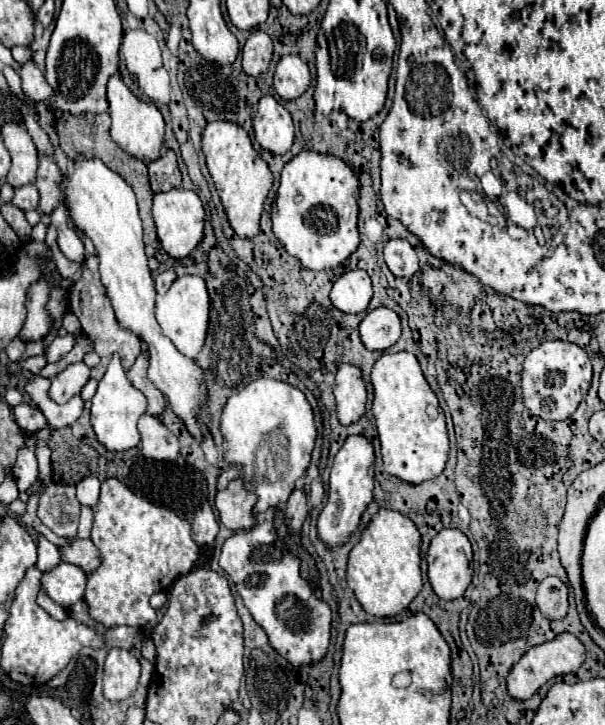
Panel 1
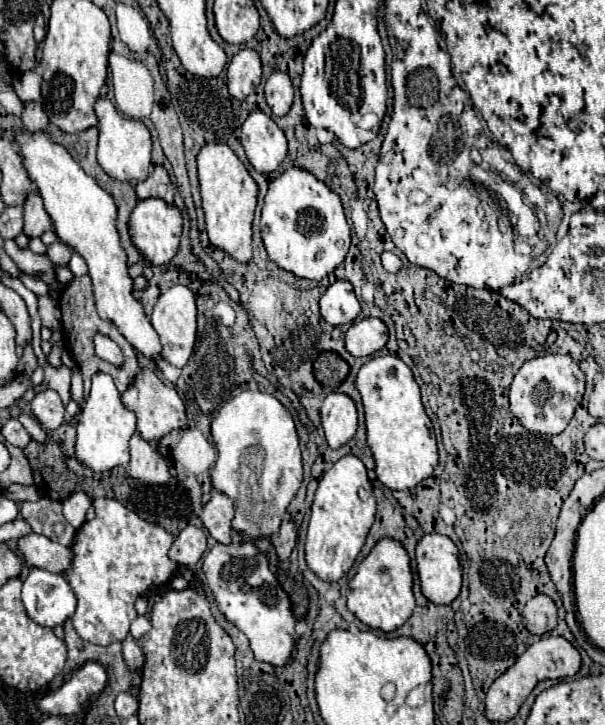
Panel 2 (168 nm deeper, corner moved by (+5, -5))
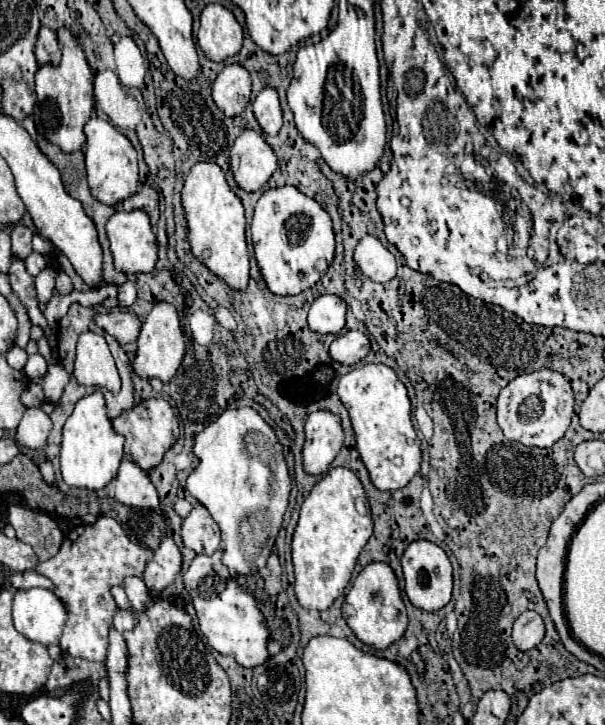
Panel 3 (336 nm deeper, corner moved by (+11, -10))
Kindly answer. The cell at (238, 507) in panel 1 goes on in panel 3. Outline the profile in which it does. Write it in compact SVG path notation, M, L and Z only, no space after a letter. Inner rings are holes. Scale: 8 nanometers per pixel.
M194 505L192 513L184 519L182 539L184 545L196 553L212 555L216 549L220 549L220 527L204 505Z

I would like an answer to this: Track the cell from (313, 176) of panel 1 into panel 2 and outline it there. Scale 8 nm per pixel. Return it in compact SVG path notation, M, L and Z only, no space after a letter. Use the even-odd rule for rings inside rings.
M288 168L270 182L260 228L268 258L298 278L322 280L344 262L350 248L350 226L340 198L302 168Z

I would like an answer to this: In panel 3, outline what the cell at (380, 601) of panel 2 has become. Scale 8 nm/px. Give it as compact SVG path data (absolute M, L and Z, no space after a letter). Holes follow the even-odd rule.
M374 561L374 563L368 563L358 573L358 577L352 583L352 589L348 591L344 599L342 617L346 619L348 627L354 631L354 635L362 643L372 645L376 649L386 649L388 645L392 645L404 635L406 625L408 625L408 615L402 601L398 577L388 563Z

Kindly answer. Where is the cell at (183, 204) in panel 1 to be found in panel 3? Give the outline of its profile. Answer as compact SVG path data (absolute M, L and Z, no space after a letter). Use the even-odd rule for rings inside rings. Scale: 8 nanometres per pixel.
M118 209L112 219L106 223L108 239L110 239L110 251L114 255L116 269L124 271L126 275L130 273L150 273L156 267L158 261L158 245L156 245L156 233L150 225L150 215L142 209L134 211L122 211Z

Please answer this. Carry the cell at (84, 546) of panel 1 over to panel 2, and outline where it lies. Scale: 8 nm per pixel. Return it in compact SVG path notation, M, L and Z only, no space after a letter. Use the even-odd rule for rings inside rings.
M26 534L18 538L16 546L18 546L18 554L32 568L50 570L54 574L62 574L70 568L72 550L66 546L60 546L58 542L52 542L46 536Z

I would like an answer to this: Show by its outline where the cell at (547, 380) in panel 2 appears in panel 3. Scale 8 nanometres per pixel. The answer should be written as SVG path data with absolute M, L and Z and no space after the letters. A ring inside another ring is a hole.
M540 369L534 373L524 373L514 377L498 395L498 425L504 435L512 441L532 447L552 447L564 437L572 413L574 413L574 393L570 381L554 371Z

